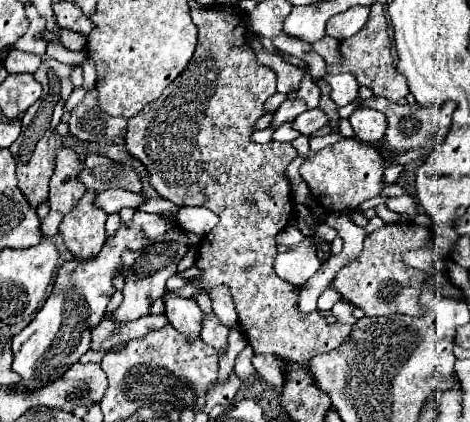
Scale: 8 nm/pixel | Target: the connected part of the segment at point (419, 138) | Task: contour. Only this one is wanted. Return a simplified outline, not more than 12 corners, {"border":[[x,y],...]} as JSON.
{"border":[[384,97],[358,103],[388,119],[394,153],[434,151],[450,131],[454,103],[424,109]]}

